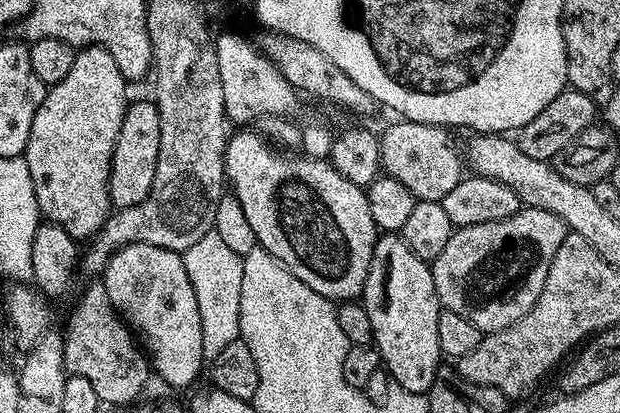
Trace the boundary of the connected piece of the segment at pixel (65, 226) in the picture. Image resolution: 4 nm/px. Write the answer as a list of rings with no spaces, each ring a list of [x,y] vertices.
[[[87,46],[75,53],[68,76],[47,89],[46,99],[32,120],[32,132],[28,136],[24,157],[28,172],[32,172],[32,188],[36,192],[39,215],[47,223],[58,225],[75,240],[93,239],[112,213],[110,165],[120,124],[124,124],[126,115],[126,89],[128,83],[114,57],[102,46]]]

